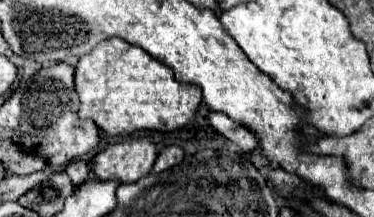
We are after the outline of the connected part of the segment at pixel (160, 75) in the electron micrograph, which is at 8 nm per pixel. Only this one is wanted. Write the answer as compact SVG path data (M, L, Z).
M110 38L92 48L92 52L80 56L76 64L76 92L80 98L80 118L90 118L108 136L130 134L134 130L176 130L186 126L202 100L200 88L194 84L182 84L174 78L172 70L162 62L154 60L142 48L136 48L120 38Z

